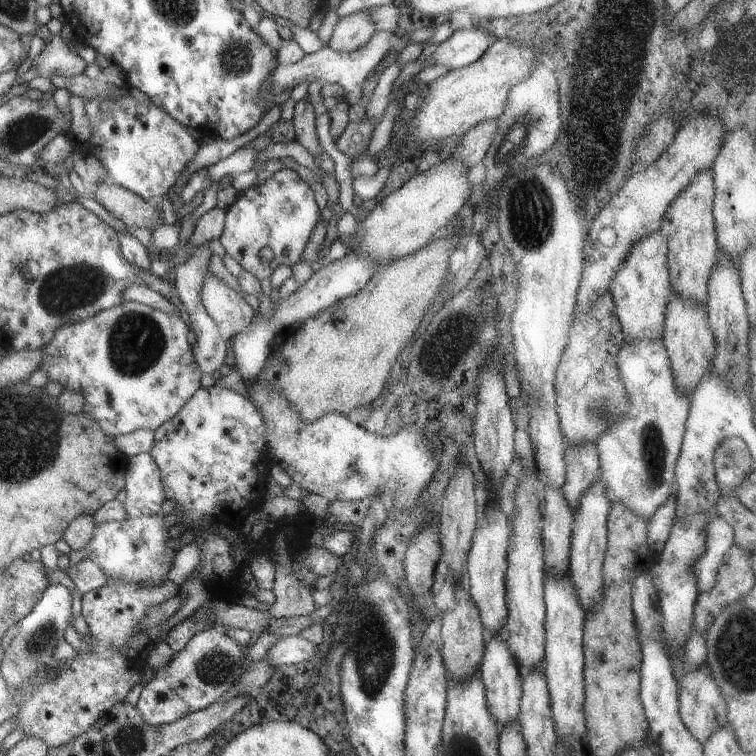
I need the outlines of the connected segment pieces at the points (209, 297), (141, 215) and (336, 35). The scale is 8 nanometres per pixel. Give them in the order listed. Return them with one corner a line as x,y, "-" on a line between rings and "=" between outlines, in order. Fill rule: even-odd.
204,275
199,291
201,302
212,321
229,323
239,332
246,331
256,314
243,298
213,276
=
101,181
93,195
96,202
113,213
126,227
143,227
153,232
155,228
164,226
157,203
130,193
126,188
=
367,9
347,14
334,25
327,47
334,51
350,51
361,46
374,33
374,22

